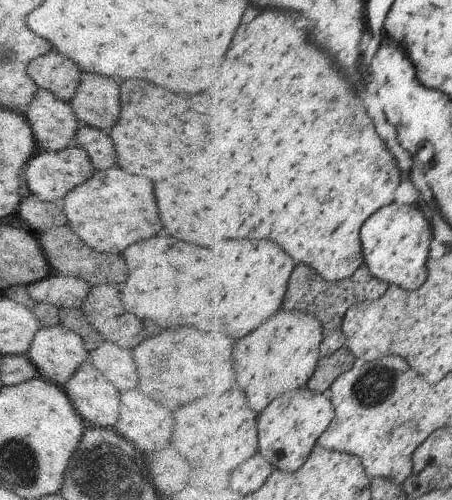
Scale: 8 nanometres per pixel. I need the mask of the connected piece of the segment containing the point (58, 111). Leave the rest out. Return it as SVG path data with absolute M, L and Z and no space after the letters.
M38 89L34 100L22 110L28 121L39 150L58 152L69 146L81 123L72 110L71 103L60 100L51 90Z

